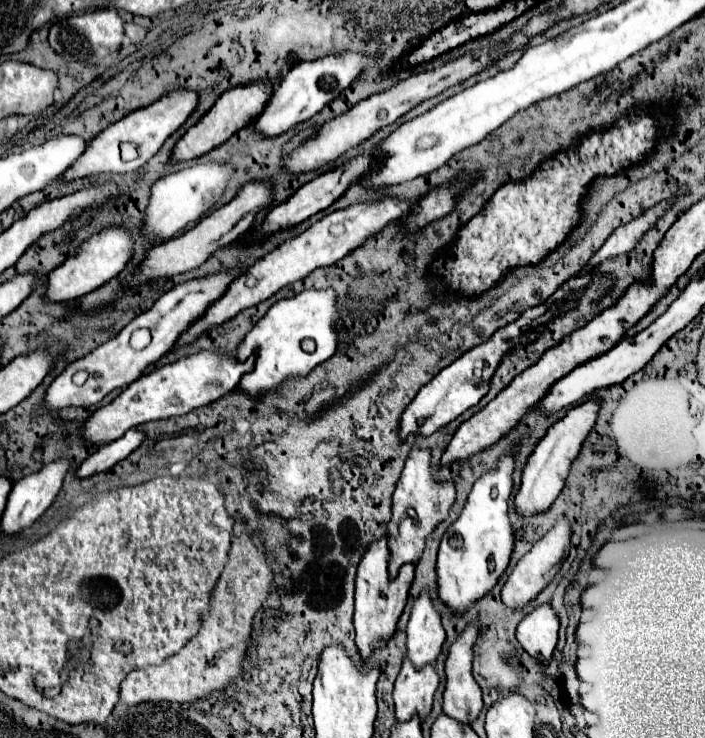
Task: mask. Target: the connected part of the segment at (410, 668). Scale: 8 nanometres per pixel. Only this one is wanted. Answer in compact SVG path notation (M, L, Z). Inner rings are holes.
M407 654L403 656L403 668L395 680L393 700L397 720L409 720L413 714L419 714L425 720L433 706L433 694L439 686L439 674L433 664L425 664L417 670Z

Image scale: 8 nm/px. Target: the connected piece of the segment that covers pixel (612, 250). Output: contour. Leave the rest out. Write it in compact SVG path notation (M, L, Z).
M661 202L655 208L647 210L643 216L635 218L633 222L623 224L621 228L617 228L609 240L603 244L603 248L593 256L593 262L589 262L589 268L595 268L599 262L617 256L617 254L625 254L629 250L635 248L635 242L653 226L653 222L669 208L669 202Z

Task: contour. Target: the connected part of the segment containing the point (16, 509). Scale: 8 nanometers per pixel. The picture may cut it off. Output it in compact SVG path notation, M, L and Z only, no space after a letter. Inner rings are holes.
M61 456L61 458L45 464L39 472L33 472L33 474L29 474L29 476L25 476L23 480L15 482L15 484L13 484L13 490L11 490L11 494L9 494L9 500L7 500L7 508L5 508L5 512L3 512L1 530L3 530L5 534L17 534L17 532L21 532L25 526L33 524L33 522L51 506L51 502L55 500L57 492L59 492L61 486L63 486L63 478L65 478L65 474L69 472L69 468L71 468L71 462L69 462L65 456Z

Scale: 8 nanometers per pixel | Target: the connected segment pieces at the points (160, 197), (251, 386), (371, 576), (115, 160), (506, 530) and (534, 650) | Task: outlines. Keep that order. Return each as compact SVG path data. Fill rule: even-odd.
M213 160L207 164L197 164L197 166L179 170L175 174L169 174L157 180L151 188L149 206L145 210L143 230L147 232L147 236L151 240L169 240L177 232L185 230L187 224L193 224L199 218L203 218L225 194L233 172L235 172L235 164L231 160L225 160L225 162Z
M333 288L327 290L303 290L293 298L285 298L275 302L269 312L255 324L255 328L245 336L241 346L237 348L237 358L245 360L257 348L257 360L253 372L241 378L241 390L257 396L265 390L275 388L283 380L291 376L305 376L317 364L325 362L335 354L337 348L337 334L347 330L341 320L341 312L337 308L337 292ZM305 338L313 338L317 348L315 352L301 350L301 342Z
M381 536L379 540L373 540L367 546L367 550L365 550L361 562L359 562L359 568L357 568L353 622L355 622L355 632L357 632L355 644L357 644L363 658L367 658L371 654L371 650L375 648L377 642L389 638L389 634L393 634L393 630L397 628L397 620L399 620L399 616L405 608L407 594L409 594L409 588L411 588L411 582L413 582L413 576L415 576L415 566L413 564L407 564L407 568L401 568L397 578L389 576L387 566L389 566L391 552L387 548L387 542L389 542L387 536Z
M177 88L177 90L171 90L165 96L161 96L157 102L127 114L125 118L121 118L119 122L115 122L107 130L103 130L99 136L95 136L91 142L87 142L85 154L81 154L81 158L77 158L77 162L73 164L73 170L69 170L65 180L93 176L93 174L101 174L101 172L125 174L125 172L133 172L133 170L141 168L149 158L153 158L157 154L157 150L163 146L163 142L179 126L183 126L187 122L187 118L197 110L197 104L199 104L197 90L193 90L193 88ZM123 142L137 144L137 152L139 152L137 160L125 162L121 158L121 144Z
M521 442L511 444L511 448L499 456L495 468L475 482L461 516L447 528L441 540L437 556L439 598L457 614L461 614L475 600L487 594L509 564L515 538L513 524L507 514L507 500L513 490L513 472L519 456L517 446L521 446Z
M549 602L533 608L517 628L517 640L533 658L547 662L557 644L559 616Z

